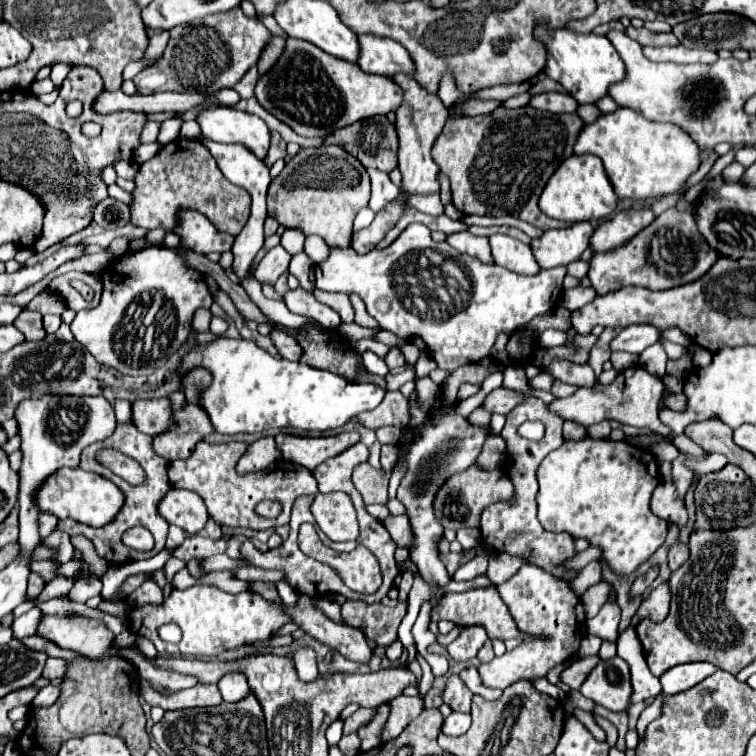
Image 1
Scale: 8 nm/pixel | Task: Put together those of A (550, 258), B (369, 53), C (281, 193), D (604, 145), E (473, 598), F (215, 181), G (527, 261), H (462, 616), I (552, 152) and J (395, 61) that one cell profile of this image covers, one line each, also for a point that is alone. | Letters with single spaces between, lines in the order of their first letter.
A
B J
C
D
E H
F
G
I

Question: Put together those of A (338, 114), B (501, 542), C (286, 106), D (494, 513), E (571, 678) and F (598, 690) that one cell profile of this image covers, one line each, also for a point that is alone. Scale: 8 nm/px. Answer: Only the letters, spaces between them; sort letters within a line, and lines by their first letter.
A C
B D
E
F

